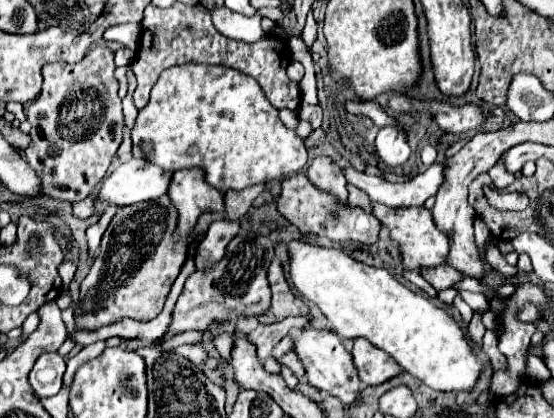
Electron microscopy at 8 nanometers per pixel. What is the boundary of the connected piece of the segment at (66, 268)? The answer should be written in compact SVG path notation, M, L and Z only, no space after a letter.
M65 259L63 263L59 266L58 273L63 282L63 290L68 290L69 283L71 283L72 279L74 278L76 270L77 267L68 259Z

